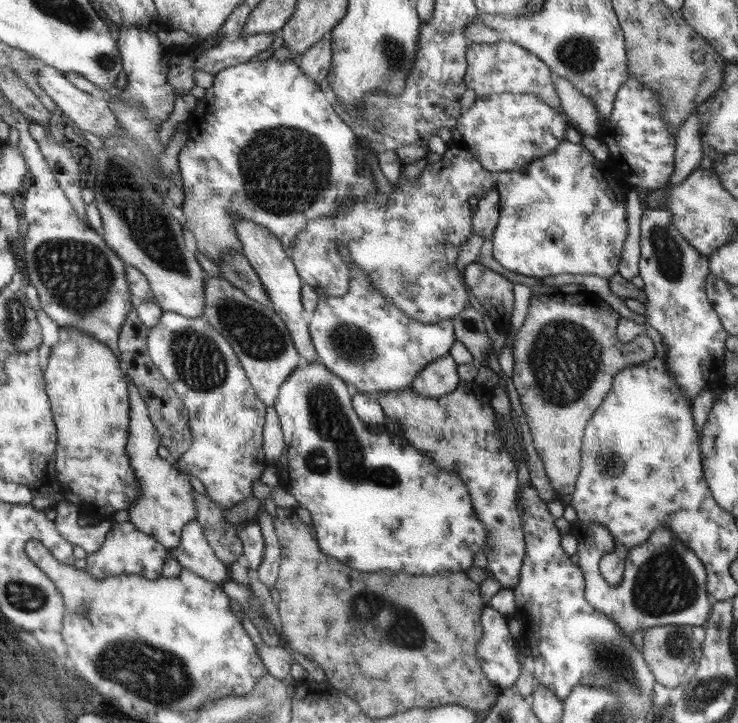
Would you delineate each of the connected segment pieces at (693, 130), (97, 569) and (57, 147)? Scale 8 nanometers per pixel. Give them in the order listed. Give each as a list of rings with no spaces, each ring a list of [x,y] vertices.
[[[696,112],[690,115],[681,127],[676,130],[676,171],[673,172],[668,186],[680,184],[697,171],[704,158],[704,142],[702,137],[701,117]]]
[[[113,520],[112,523],[111,531],[106,535],[101,550],[93,554],[88,553],[87,565],[84,570],[98,580],[122,574],[136,574],[148,578],[148,580],[162,577],[163,566],[169,549],[166,549],[149,534],[140,532],[130,521],[117,522]]]
[[[28,118],[27,121],[29,122],[30,133],[40,142],[40,149],[44,153],[45,159],[49,161],[54,174],[56,174],[57,183],[69,196],[78,219],[89,225],[86,204],[82,202],[83,188],[80,186],[80,166],[78,166],[76,158],[70,154],[68,147],[55,142],[48,127],[44,127],[42,124]]]

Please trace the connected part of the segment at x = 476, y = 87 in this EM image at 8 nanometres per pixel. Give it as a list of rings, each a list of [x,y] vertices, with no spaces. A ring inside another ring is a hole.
[[[498,41],[494,44],[469,43],[468,74],[466,87],[474,90],[476,96],[510,94],[532,94],[542,98],[546,105],[562,113],[561,100],[557,96],[554,73],[537,54],[531,53],[521,45]]]

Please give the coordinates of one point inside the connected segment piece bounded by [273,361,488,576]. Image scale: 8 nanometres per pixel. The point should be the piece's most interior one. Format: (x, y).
(376, 502)

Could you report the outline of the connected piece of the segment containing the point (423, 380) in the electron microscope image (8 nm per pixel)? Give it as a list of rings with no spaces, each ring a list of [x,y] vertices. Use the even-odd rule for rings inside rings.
[[[443,356],[433,363],[429,363],[429,366],[413,380],[410,389],[430,398],[449,395],[460,386],[462,381],[458,366],[451,356]]]

